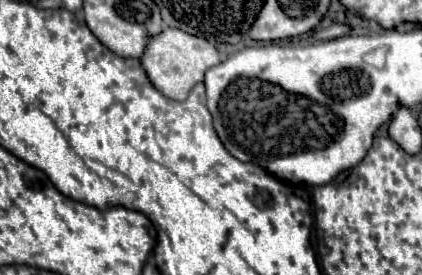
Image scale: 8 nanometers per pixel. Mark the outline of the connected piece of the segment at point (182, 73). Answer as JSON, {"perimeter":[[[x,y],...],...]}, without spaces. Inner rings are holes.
{"perimeter":[[[164,28],[160,34],[152,36],[140,58],[140,64],[146,70],[146,76],[152,86],[170,100],[186,100],[194,84],[204,82],[204,72],[218,62],[218,50],[208,40],[190,36],[178,28]]]}

